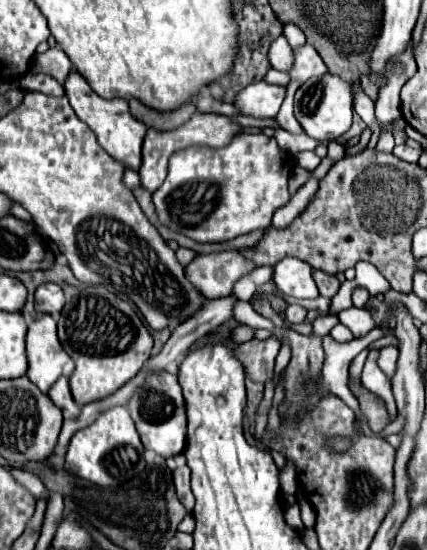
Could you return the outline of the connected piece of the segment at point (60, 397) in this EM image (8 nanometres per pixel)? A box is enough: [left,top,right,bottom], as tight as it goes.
[47,378,79,418]

